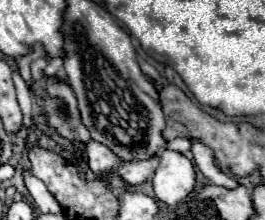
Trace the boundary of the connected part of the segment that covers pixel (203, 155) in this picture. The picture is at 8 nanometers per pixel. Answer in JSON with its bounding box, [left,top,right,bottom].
[191,141,237,189]

